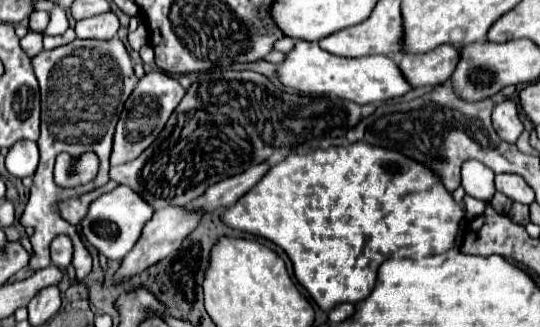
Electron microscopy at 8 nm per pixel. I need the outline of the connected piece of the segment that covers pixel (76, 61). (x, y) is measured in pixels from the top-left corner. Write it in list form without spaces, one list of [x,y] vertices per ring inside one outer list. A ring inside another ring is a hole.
[[[114,37],[110,41],[100,39],[74,39],[68,45],[56,47],[52,51],[42,51],[32,59],[32,67],[42,91],[42,133],[38,139],[40,165],[34,173],[34,183],[30,189],[30,199],[20,217],[22,225],[32,225],[34,235],[30,243],[34,247],[34,257],[30,259],[30,269],[44,269],[50,265],[48,245],[54,237],[70,233],[72,225],[60,219],[56,213],[56,201],[66,197],[82,195],[94,187],[108,183],[108,157],[112,149],[112,135],[118,123],[120,111],[134,91],[138,77],[134,75],[130,55],[124,43]],[[62,151],[96,151],[100,155],[100,169],[94,181],[84,187],[62,189],[54,183],[54,159]]]

